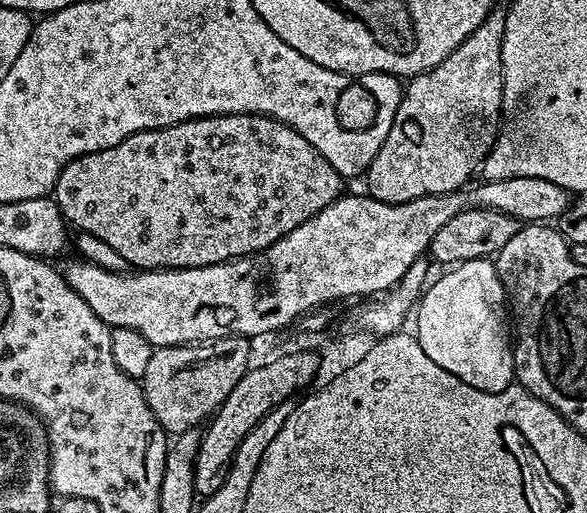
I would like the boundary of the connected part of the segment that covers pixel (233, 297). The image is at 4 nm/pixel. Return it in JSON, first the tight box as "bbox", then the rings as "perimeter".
{"bbox":[63,178,571,348],"perimeter":[[[507,178],[474,183],[460,192],[431,194],[427,198],[415,198],[402,204],[379,202],[374,196],[338,196],[331,206],[319,210],[303,226],[295,226],[291,234],[279,238],[264,252],[240,256],[238,260],[225,260],[202,268],[155,268],[108,272],[103,266],[95,266],[74,258],[63,267],[65,281],[99,314],[110,329],[139,330],[143,338],[154,348],[200,344],[203,340],[218,340],[221,336],[250,338],[268,332],[280,333],[289,323],[300,321],[302,316],[315,312],[322,306],[333,306],[336,300],[349,300],[352,296],[373,298],[395,287],[416,259],[429,251],[431,238],[461,212],[470,208],[490,208],[513,216],[519,222],[553,222],[565,215],[571,207],[570,193],[564,192],[547,178]]]}

